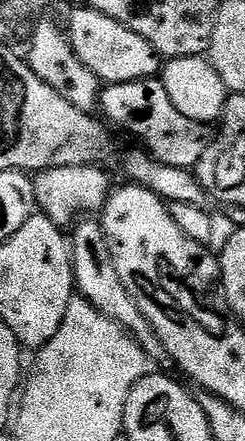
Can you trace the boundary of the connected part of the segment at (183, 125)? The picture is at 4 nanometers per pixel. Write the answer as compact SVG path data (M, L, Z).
M158 77L109 84L101 92L100 111L115 128L123 127L128 134L135 135L142 142L139 144L164 165L197 168L212 142L211 128L200 121L192 121L192 117L184 117L184 113L172 105L172 97L168 97L168 89L164 89Z

